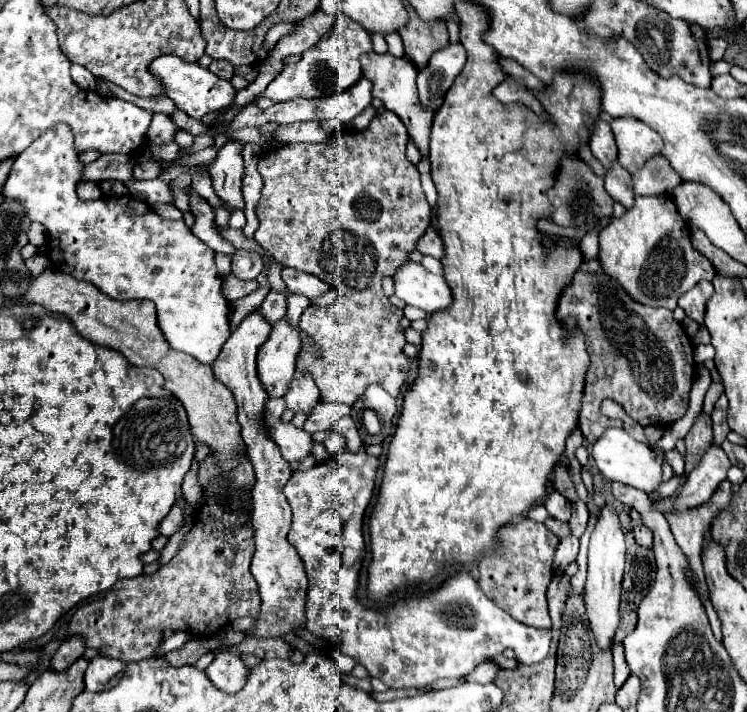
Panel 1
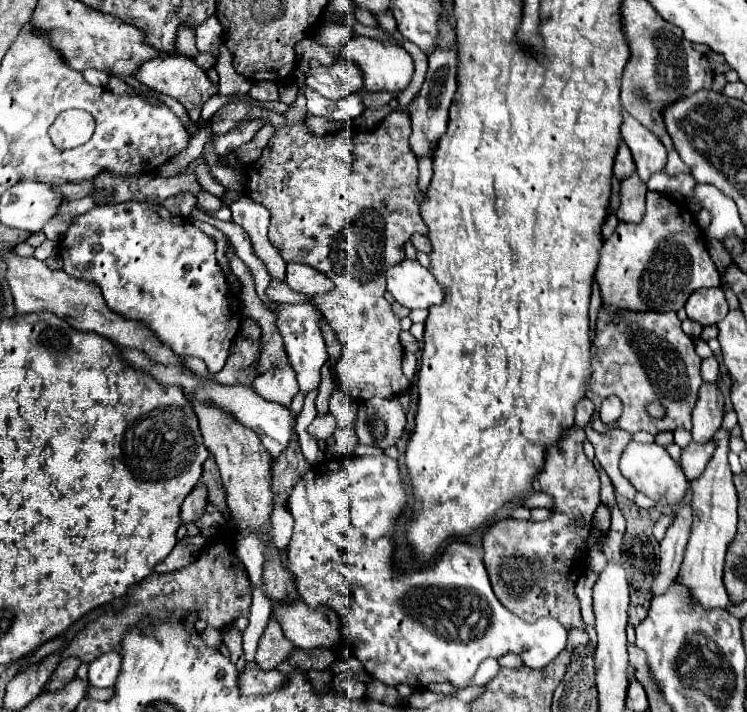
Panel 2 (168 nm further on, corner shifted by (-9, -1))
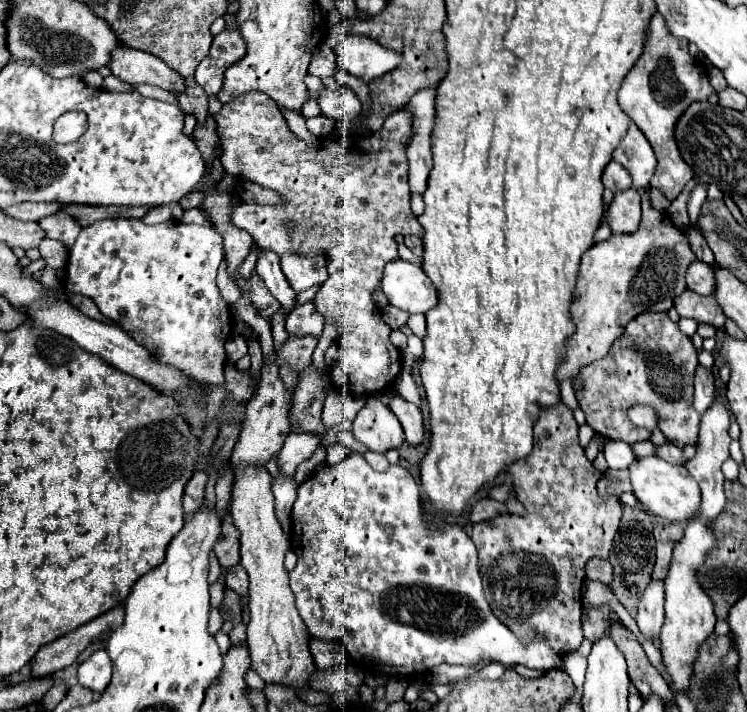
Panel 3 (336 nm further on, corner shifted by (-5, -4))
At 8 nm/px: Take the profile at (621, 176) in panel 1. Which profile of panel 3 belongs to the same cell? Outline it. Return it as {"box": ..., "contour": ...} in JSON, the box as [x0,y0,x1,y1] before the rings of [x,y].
{"box":[606,188,640,234],"contour":[[[634,188],[616,192],[606,222],[614,234],[632,234],[640,226],[640,194]]]}

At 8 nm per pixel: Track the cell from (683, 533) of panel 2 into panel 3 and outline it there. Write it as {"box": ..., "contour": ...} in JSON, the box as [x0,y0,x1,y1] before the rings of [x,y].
{"box":[636,582,664,642],"contour":[[[664,582],[648,584],[636,616],[638,630],[642,638],[656,642],[660,636],[660,628],[664,624]]]}

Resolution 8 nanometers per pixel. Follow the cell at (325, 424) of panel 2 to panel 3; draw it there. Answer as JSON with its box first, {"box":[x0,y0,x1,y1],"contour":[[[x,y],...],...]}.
{"box":[278,432,318,478],"contour":[[[290,432],[282,452],[278,454],[278,468],[280,468],[282,476],[292,478],[296,472],[296,466],[300,462],[308,460],[316,448],[318,448],[316,434],[294,434],[294,432]]]}

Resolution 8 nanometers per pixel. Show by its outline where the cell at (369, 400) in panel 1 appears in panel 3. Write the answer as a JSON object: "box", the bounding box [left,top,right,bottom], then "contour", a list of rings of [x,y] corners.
{"box":[352,398,404,452],"contour":[[[370,398],[352,422],[352,432],[358,442],[372,452],[386,452],[400,448],[404,442],[404,430],[394,412],[380,400]]]}

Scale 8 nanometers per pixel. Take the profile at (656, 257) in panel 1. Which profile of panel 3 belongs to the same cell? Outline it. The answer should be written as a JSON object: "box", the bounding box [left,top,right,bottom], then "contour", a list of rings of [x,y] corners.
{"box":[554,200,694,384],"contour":[[[642,200],[642,222],[638,232],[634,234],[612,234],[608,240],[594,244],[584,256],[578,272],[578,282],[574,290],[574,300],[570,304],[570,318],[576,326],[574,334],[566,340],[566,358],[558,366],[554,378],[562,384],[568,378],[576,378],[578,372],[600,360],[610,350],[612,342],[624,334],[624,326],[642,312],[666,312],[672,306],[672,300],[686,290],[684,272],[694,260],[694,252],[690,250],[688,238],[682,230],[678,230],[666,212],[658,212],[650,206],[650,200]]]}

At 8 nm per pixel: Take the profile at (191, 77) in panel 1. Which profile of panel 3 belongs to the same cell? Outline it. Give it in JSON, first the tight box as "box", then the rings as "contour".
{"box":[108,42,184,92],"contour":[[[122,42],[118,44],[118,48],[112,50],[108,68],[114,76],[118,76],[120,80],[132,86],[152,84],[152,86],[160,86],[170,92],[182,92],[184,88],[182,76],[178,76],[176,70],[166,66],[156,56],[142,52],[142,50],[134,50]]]}

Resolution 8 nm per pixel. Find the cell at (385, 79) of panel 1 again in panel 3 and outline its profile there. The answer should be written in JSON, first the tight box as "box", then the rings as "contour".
{"box":[336,34,402,84],"contour":[[[356,34],[346,36],[346,40],[336,46],[336,54],[340,66],[366,84],[394,70],[402,62],[402,56],[398,56],[398,52],[382,48],[376,40],[370,40],[368,36]]]}

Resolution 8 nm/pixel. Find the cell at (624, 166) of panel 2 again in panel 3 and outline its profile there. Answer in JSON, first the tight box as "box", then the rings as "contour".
{"box":[602,160,632,192],"contour":[[[612,160],[612,162],[604,168],[602,184],[604,184],[604,188],[610,188],[612,192],[620,192],[620,190],[632,186],[632,180],[630,180],[628,176],[630,176],[630,174],[628,174],[620,164],[616,164],[616,162]]]}

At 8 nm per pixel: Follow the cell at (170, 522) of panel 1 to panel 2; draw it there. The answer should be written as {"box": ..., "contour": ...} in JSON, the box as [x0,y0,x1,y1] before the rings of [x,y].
{"box":[180,483,208,525],"contour":[[[198,483],[198,485],[192,489],[192,493],[184,499],[184,503],[182,503],[180,519],[182,519],[184,525],[186,525],[186,523],[196,523],[196,521],[204,515],[206,503],[208,503],[206,497],[208,497],[206,487],[204,487],[202,483]]]}

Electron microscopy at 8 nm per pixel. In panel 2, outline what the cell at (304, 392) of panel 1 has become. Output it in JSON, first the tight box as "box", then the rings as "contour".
{"box":[274,303,328,395],"contour":[[[288,303],[278,305],[278,309],[274,313],[276,313],[276,327],[278,327],[278,333],[284,339],[284,349],[288,353],[290,365],[294,367],[294,371],[298,375],[300,391],[304,395],[308,395],[310,391],[318,389],[318,385],[320,385],[320,367],[328,359],[326,345],[324,345],[320,327],[318,327],[318,315],[316,315],[314,307],[310,307],[310,305],[288,305]]]}

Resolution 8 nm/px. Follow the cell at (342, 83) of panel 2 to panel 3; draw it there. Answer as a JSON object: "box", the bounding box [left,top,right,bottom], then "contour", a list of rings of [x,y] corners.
{"box":[318,88,362,120],"contour":[[[350,88],[324,90],[324,92],[320,92],[318,104],[322,108],[322,116],[332,118],[332,120],[352,120],[362,110],[360,100],[356,98],[354,90],[350,90]]]}

